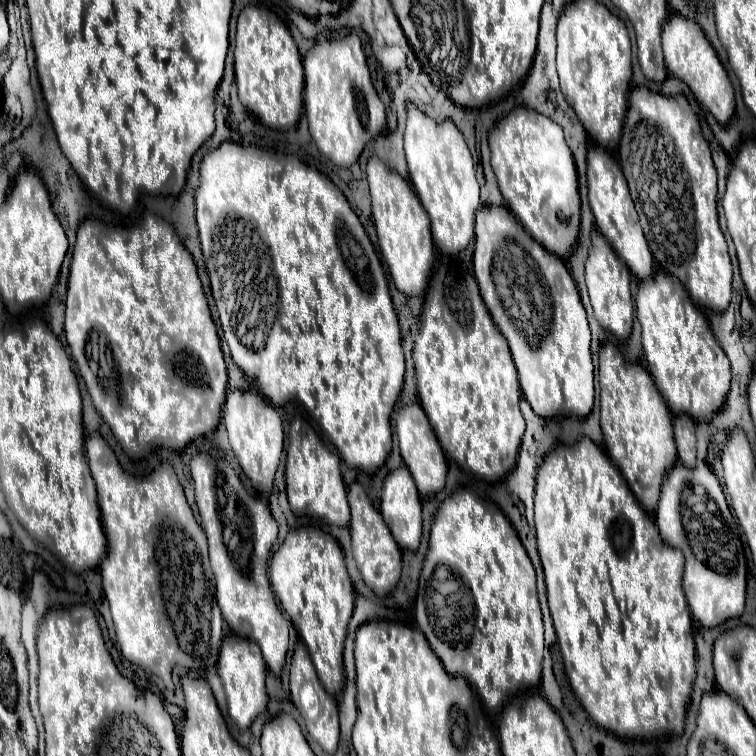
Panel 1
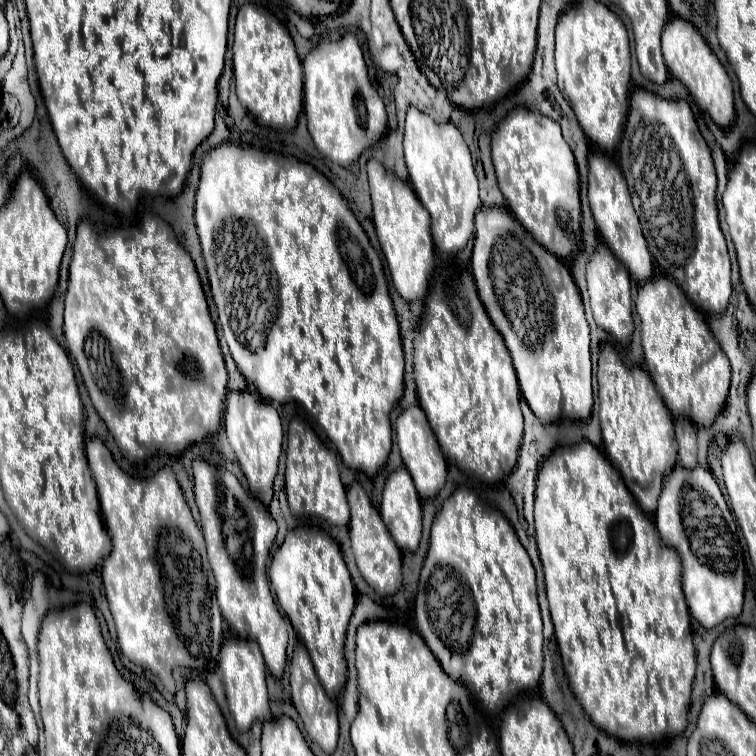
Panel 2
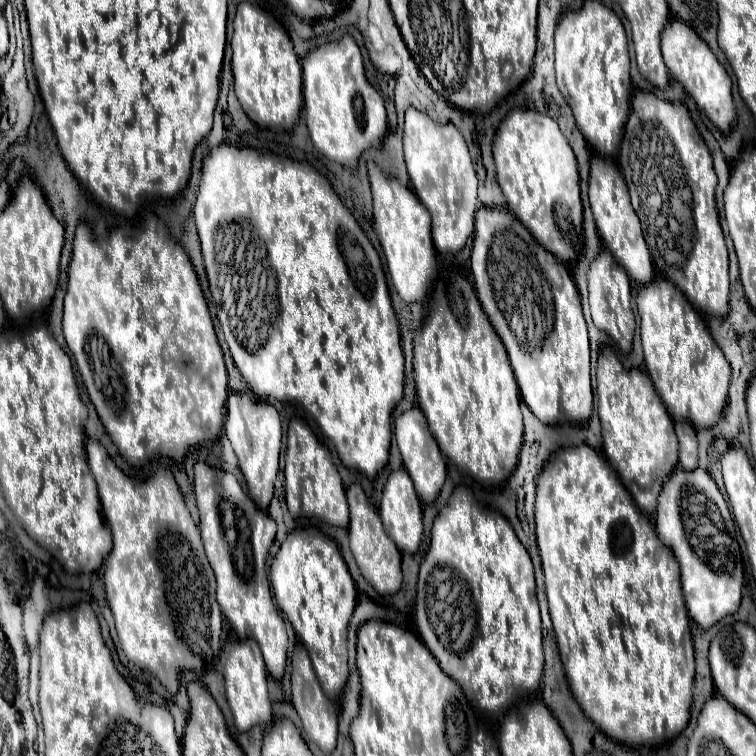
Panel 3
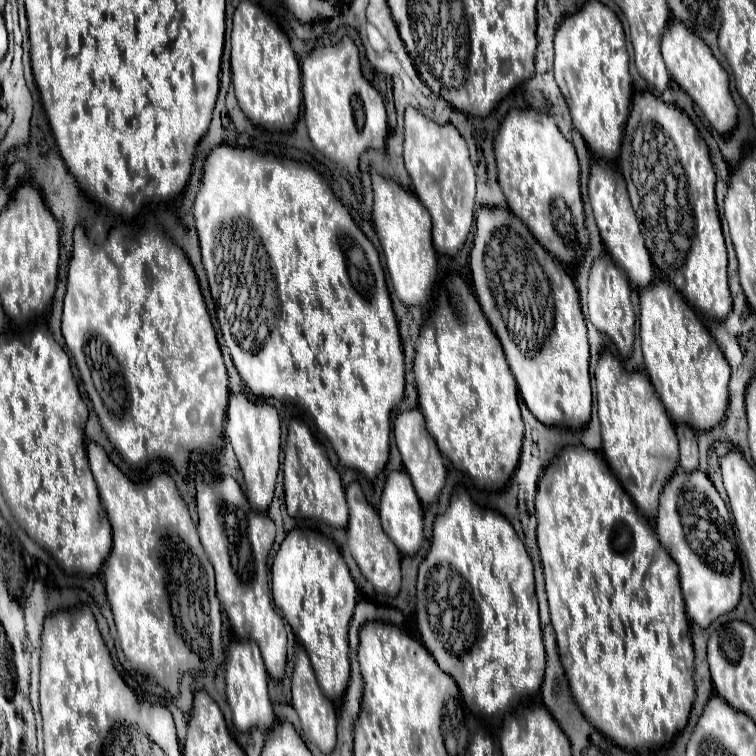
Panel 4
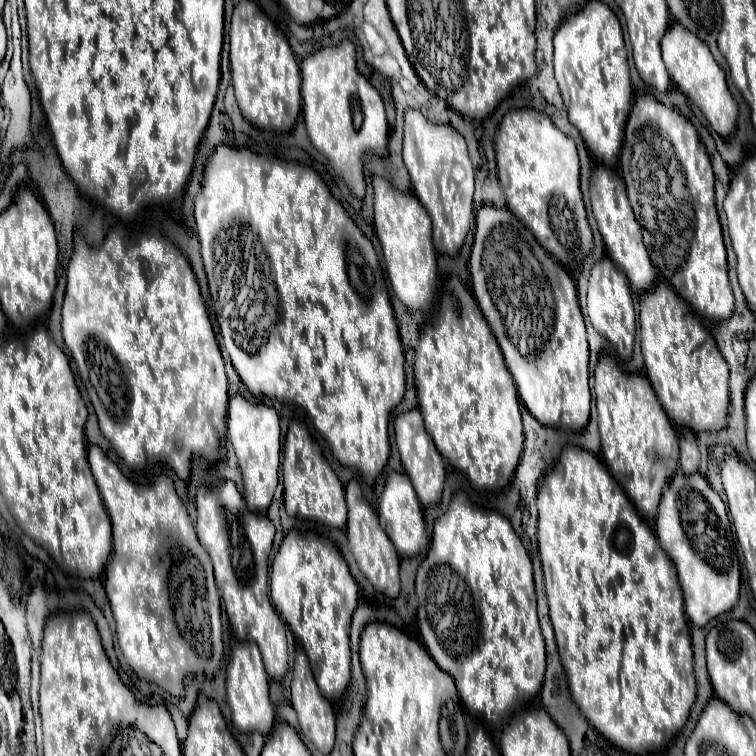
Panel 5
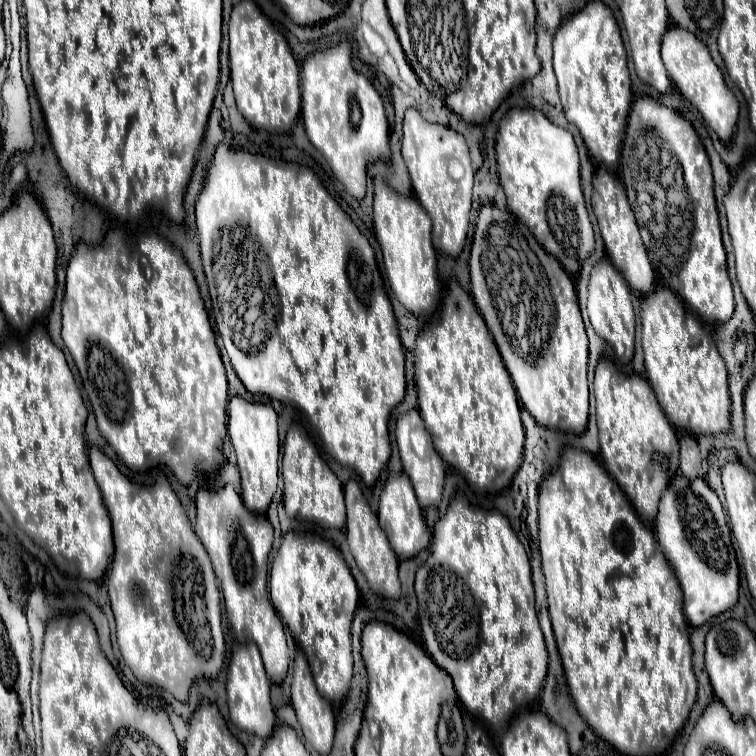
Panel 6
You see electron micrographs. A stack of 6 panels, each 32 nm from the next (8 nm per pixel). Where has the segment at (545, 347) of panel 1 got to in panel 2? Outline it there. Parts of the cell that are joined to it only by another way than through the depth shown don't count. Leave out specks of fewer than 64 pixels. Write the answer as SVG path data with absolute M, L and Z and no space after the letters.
M482 206L476 212L476 236L472 252L472 272L478 286L480 300L504 336L510 350L518 384L524 400L542 422L554 422L558 418L586 420L592 412L592 360L590 360L590 328L586 322L584 306L578 286L574 284L568 268L544 250L536 240L520 226L512 212L504 206Z

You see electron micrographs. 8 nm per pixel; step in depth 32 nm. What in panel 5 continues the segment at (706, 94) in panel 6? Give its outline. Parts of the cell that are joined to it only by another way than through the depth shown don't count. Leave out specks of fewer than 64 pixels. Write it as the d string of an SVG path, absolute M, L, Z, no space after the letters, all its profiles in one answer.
M674 22L662 38L662 58L672 80L678 84L678 88L702 110L710 126L720 136L726 138L736 126L738 104L734 102L728 90L726 72L716 64L714 56L708 52L708 46L698 36L692 36L692 32L688 32L686 28L680 28L680 24Z

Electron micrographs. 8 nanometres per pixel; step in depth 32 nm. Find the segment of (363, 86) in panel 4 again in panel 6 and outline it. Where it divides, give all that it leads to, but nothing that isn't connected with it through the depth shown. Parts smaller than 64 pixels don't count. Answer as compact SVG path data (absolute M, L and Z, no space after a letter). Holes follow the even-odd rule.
M348 40L340 42L334 48L326 48L320 52L314 52L302 62L302 120L306 126L306 134L312 142L312 146L328 160L334 176L346 186L348 194L362 200L366 194L366 164L372 160L388 160L390 148L388 148L388 122L384 114L384 104L374 86L364 78L358 78L360 72L352 66L352 44ZM358 92L358 104L362 110L362 122L358 128L350 122L350 102L352 96Z

